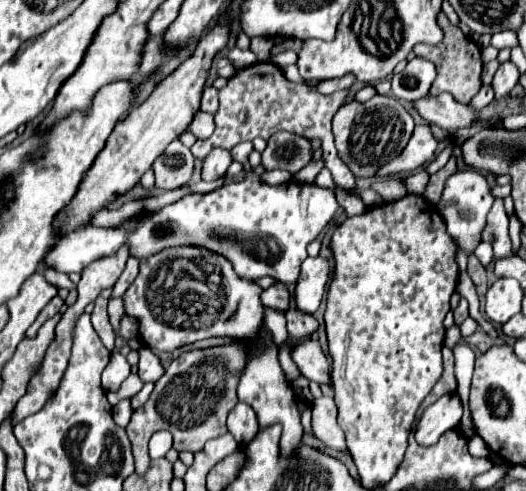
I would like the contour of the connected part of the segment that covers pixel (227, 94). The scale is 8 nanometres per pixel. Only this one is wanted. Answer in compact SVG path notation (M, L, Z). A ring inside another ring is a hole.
M255 63L253 67L237 71L227 85L219 91L219 109L215 113L215 133L209 139L195 141L191 153L197 159L205 159L213 147L231 149L241 141L253 141L255 137L269 139L277 131L291 131L309 139L321 139L323 143L323 159L325 167L331 171L335 181L335 193L343 195L351 201L361 201L355 177L349 173L347 165L337 157L333 135L331 135L331 119L337 109L343 105L347 91L335 95L321 95L319 91L307 87L305 83L291 83L283 71L273 63Z

